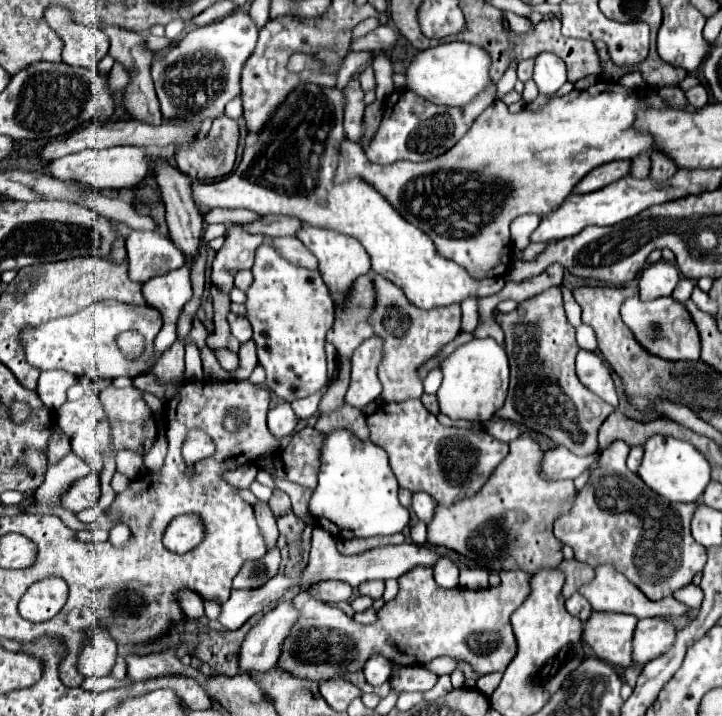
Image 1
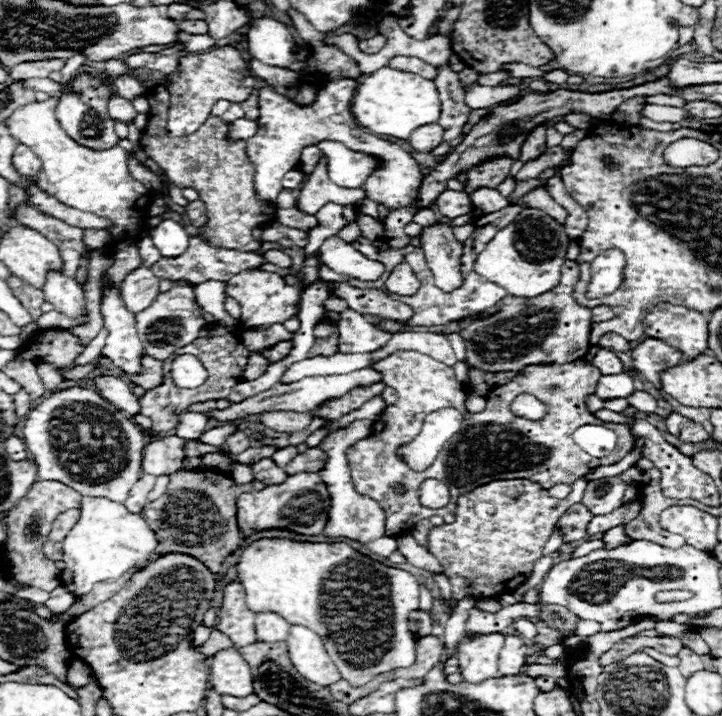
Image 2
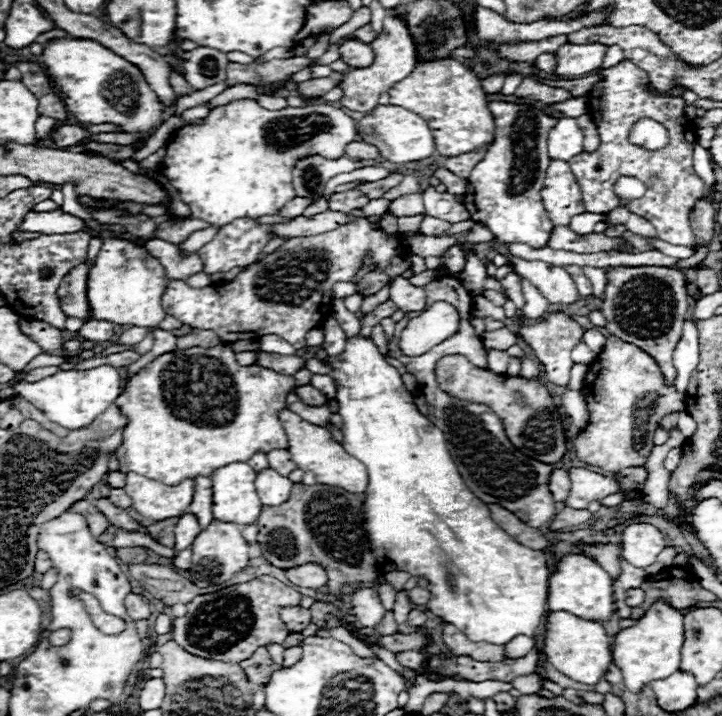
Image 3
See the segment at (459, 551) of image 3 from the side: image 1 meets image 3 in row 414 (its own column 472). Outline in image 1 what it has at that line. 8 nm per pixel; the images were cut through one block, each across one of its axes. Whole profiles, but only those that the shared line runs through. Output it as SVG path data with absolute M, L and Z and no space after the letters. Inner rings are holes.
M476 338L468 344L458 346L444 362L442 362L442 386L438 390L438 406L440 412L452 420L468 420L468 422L486 422L496 410L504 406L510 382L508 356L504 348L492 338Z

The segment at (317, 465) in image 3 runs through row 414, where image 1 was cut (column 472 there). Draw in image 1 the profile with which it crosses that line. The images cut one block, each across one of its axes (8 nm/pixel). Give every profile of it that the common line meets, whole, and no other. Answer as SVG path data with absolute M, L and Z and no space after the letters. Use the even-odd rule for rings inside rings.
M302 84L296 88L284 104L276 110L276 114L268 120L264 130L258 134L256 142L246 140L244 156L236 172L232 172L228 178L222 178L218 182L198 182L192 180L192 200L194 204L202 204L208 208L246 208L254 210L260 216L266 214L284 214L298 218L302 222L308 222L318 228L328 228L340 234L348 234L356 238L372 258L372 270L396 284L410 304L416 304L420 310L432 310L432 308L444 308L452 304L462 304L466 298L486 298L504 288L504 278L488 278L488 280L474 280L454 264L452 260L442 258L432 240L420 230L414 228L410 222L406 222L390 204L388 200L376 192L370 184L364 180L348 180L344 184L334 184L334 172L338 164L338 146L344 140L344 128L342 128L342 114L344 114L344 94L338 88L320 88L314 84Z

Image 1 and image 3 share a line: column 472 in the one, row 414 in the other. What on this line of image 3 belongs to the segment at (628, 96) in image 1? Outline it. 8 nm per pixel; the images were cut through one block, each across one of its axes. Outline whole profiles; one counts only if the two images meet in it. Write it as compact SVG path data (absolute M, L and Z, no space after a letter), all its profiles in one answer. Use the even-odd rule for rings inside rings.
M226 344L162 354L142 368L122 390L120 400L116 400L120 412L128 418L122 444L116 448L120 472L138 472L162 484L176 486L186 478L210 476L224 464L246 462L260 448L264 452L288 448L278 412L286 408L286 394L290 388L294 388L294 376L284 376L262 366L240 366L232 346Z

